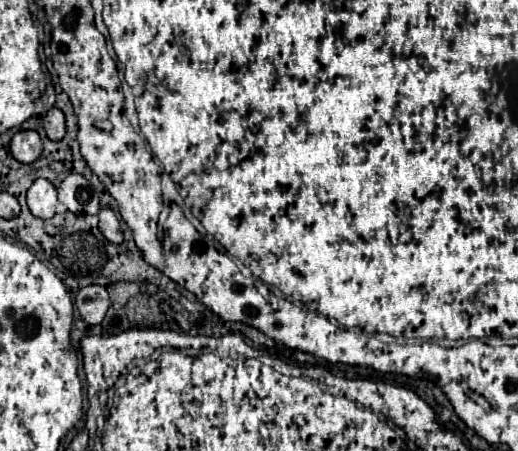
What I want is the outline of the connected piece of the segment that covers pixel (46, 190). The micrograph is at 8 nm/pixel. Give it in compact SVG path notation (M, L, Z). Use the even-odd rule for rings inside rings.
M36 179L28 189L28 207L32 215L40 219L50 219L56 215L56 187L46 179Z

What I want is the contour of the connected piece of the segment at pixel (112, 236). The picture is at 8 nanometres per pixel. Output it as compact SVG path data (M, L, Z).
M102 209L98 213L98 217L100 217L98 227L100 227L102 235L112 243L122 243L122 231L120 231L120 223L118 223L116 213L112 209Z

